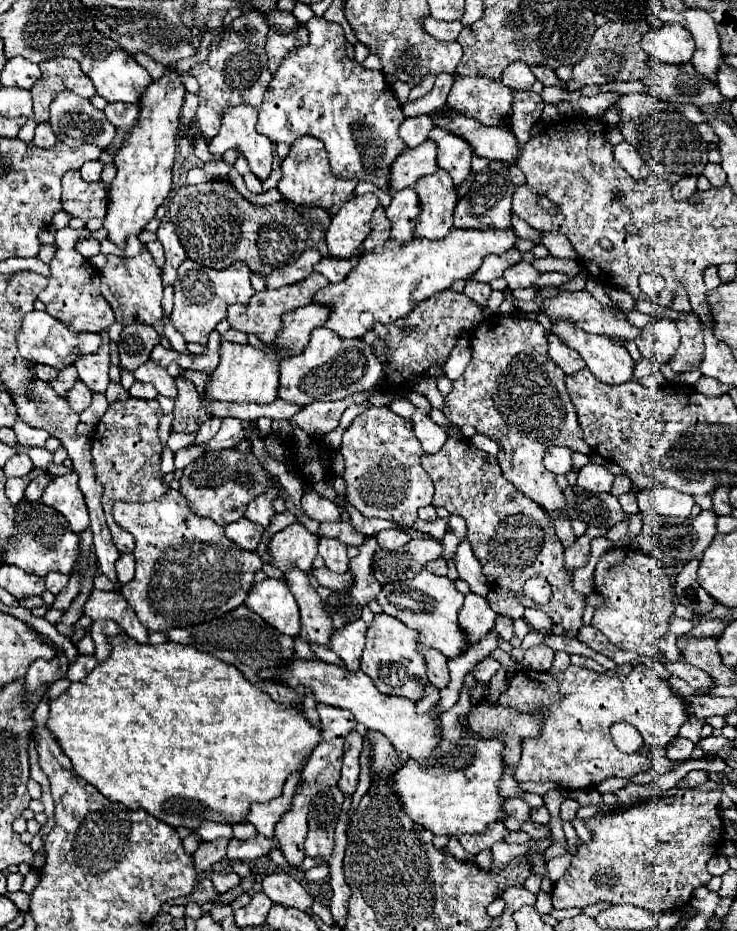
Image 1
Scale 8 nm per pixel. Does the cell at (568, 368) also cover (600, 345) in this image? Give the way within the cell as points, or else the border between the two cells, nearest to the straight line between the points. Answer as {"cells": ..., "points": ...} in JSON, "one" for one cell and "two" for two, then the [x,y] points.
{"cells":"two","points":[[550,335],[557,336],[566,346],[578,352],[585,362],[585,367]]}

